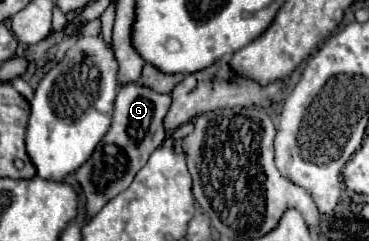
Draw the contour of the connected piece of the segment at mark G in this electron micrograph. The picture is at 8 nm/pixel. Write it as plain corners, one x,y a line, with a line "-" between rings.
126,84
124,88
120,88
114,104
110,130
100,140
90,160
82,164
74,174
86,198
84,222
96,216
104,204
108,204
114,196
126,190
132,184
136,172
148,162
150,154
164,142
166,136
164,116
168,108
170,108
170,94
158,94
142,84

